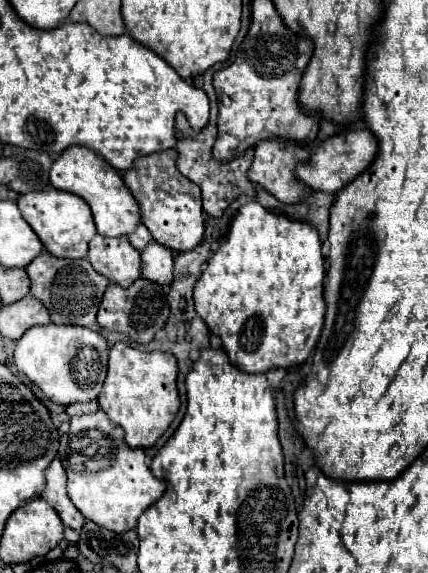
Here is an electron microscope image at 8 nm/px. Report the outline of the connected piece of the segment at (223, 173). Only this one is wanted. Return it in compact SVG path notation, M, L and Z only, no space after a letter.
M178 119L176 121L176 151L178 151L178 171L188 177L190 181L194 181L200 189L202 189L202 201L204 201L204 211L212 217L222 217L224 209L242 193L246 195L252 195L254 187L252 183L248 181L246 177L246 171L252 163L252 157L254 157L254 149L246 149L238 159L232 159L232 161L226 161L226 163L220 163L212 157L210 153L210 147L216 139L216 123L208 123L202 131L194 131L190 127L190 123L186 119Z

